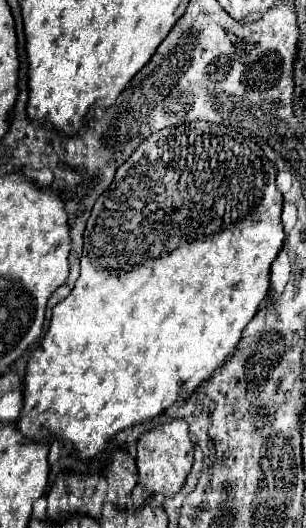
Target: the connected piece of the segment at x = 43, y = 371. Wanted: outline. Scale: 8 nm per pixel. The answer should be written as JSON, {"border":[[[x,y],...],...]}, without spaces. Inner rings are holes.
{"border":[[[193,119],[191,123],[183,123],[183,125],[177,123],[177,125],[171,125],[167,129],[161,129],[157,133],[153,133],[151,137],[147,137],[135,149],[135,153],[117,169],[111,187],[107,187],[107,191],[95,201],[91,217],[87,221],[87,229],[85,229],[85,245],[83,245],[83,255],[81,255],[81,275],[75,281],[75,287],[69,293],[69,297],[53,307],[49,331],[43,337],[39,349],[33,351],[33,355],[27,363],[25,391],[23,391],[25,393],[25,407],[21,411],[21,417],[17,419],[17,425],[25,437],[49,439],[49,437],[57,435],[63,441],[71,441],[75,453],[81,459],[89,459],[89,457],[97,455],[99,451],[103,451],[107,441],[111,437],[115,437],[119,431],[133,427],[137,423],[149,421],[155,415],[159,415],[161,411],[169,409],[169,405],[173,405],[183,391],[195,391],[195,383],[205,381],[225,363],[227,353],[234,352],[235,345],[241,339],[241,331],[255,317],[259,303],[267,297],[269,267],[275,261],[275,257],[279,255],[283,241],[285,241],[285,231],[281,225],[283,197],[277,191],[275,173],[277,173],[275,165],[263,155],[263,151],[257,143],[243,137],[239,131],[235,131],[231,127],[223,127],[219,123],[207,123],[201,119]],[[187,171],[191,171],[191,185],[177,185],[177,183],[187,183]],[[169,185],[177,185],[177,195],[167,195]],[[155,195],[167,195],[167,199],[163,199],[163,203],[153,207]],[[219,197],[221,197],[221,203],[225,207],[225,213],[229,213],[227,225],[225,225],[225,221],[219,225]],[[139,209],[145,209],[143,213],[147,215],[147,219],[141,219],[143,225],[137,225],[137,221],[139,221],[137,211]]]}

